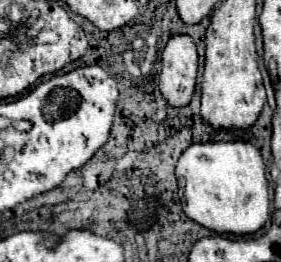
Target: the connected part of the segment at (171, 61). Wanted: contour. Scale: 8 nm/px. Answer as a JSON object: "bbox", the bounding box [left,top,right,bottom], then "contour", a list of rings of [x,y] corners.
{"bbox":[158,35,198,107],"contour":[[[174,35],[162,51],[158,89],[168,105],[186,107],[194,95],[198,77],[198,53],[188,35]]]}

